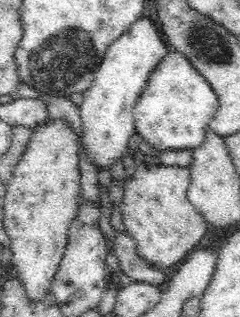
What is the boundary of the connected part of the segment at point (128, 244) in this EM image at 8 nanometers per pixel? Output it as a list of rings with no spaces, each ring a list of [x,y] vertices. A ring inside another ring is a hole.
[[[115,232],[114,242],[108,240],[114,256],[118,259],[120,270],[132,278],[132,283],[145,282],[151,285],[162,285],[167,282],[166,271],[154,270],[137,253],[136,241],[128,233],[119,234]]]

